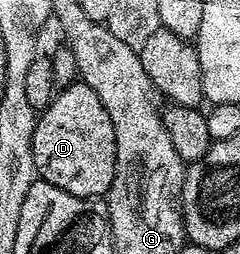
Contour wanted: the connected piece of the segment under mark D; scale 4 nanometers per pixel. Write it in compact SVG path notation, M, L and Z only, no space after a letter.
M80 79L54 94L50 106L38 113L32 135L32 155L38 177L77 197L102 199L112 187L116 167L116 135L100 95Z

